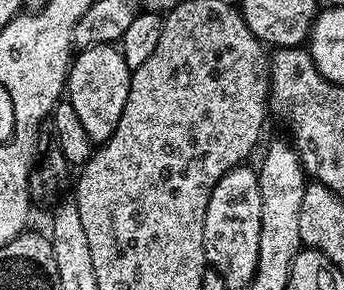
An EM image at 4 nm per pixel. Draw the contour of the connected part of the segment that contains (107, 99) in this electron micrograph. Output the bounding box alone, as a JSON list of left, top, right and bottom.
[65,43,132,145]

